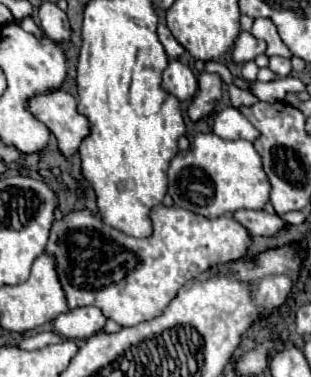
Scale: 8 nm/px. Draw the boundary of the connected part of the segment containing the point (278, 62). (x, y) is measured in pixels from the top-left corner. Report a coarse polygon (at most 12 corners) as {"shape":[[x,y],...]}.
{"shape":[[270,57],[270,69],[286,77],[292,67],[288,57]]}

